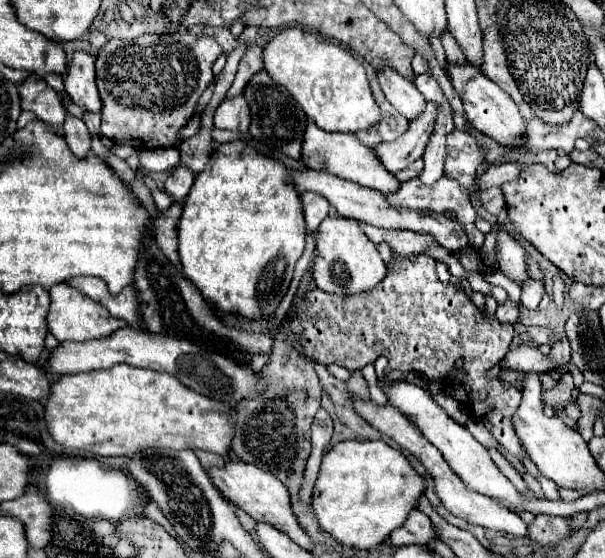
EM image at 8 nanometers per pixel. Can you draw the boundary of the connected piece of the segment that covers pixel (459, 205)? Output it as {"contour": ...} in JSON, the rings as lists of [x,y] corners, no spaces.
{"contour":[[[416,178],[408,180],[400,184],[400,190],[396,190],[396,194],[386,194],[386,200],[394,208],[430,208],[434,212],[452,210],[462,226],[474,224],[478,218],[478,214],[470,214],[470,200],[466,198],[460,184],[450,178],[440,178],[434,186],[424,186]]]}

